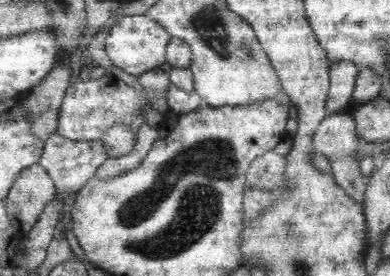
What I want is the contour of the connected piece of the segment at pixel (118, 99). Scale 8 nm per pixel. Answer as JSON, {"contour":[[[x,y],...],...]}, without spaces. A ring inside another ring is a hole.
{"contour":[[[107,72],[100,80],[89,83],[79,81],[67,92],[59,113],[57,133],[74,141],[93,139],[101,141],[109,126],[120,121],[130,126],[133,120],[137,120],[137,116],[145,114],[146,108],[151,108],[151,105],[144,92],[137,92],[135,88]]]}

